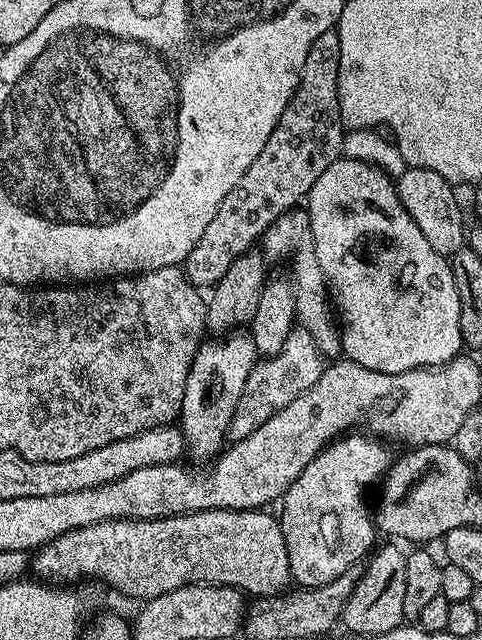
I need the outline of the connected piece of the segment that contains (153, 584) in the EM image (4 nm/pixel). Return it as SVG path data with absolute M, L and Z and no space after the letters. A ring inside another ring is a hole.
M267 509L259 510L199 510L193 514L179 514L169 518L159 518L158 520L138 520L137 518L119 518L118 520L106 520L98 524L90 524L81 530L71 530L58 540L50 540L45 546L39 547L31 555L30 570L36 574L35 577L40 580L47 580L52 584L76 584L80 577L97 578L100 582L105 582L108 586L113 586L120 594L125 594L128 598L140 598L147 600L157 598L166 592L174 592L183 586L193 584L207 584L209 586L232 586L236 590L243 592L248 596L271 596L274 594L283 594L289 589L292 573L290 572L290 560L286 552L286 540L280 527L279 517L268 515Z

